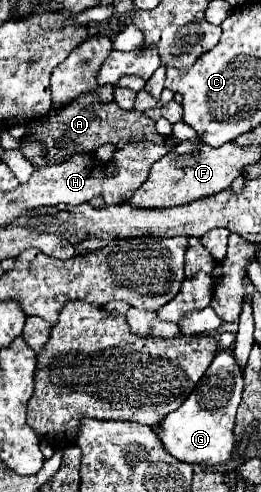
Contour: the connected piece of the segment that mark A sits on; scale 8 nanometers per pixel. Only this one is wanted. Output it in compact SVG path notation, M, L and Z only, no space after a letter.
M88 91L80 99L74 99L68 105L60 107L60 111L56 111L46 121L36 121L32 127L28 127L22 139L22 155L36 169L40 169L40 167L62 163L70 159L74 153L96 151L100 145L106 145L106 143L112 143L120 149L126 143L140 143L140 141L164 143L166 137L162 137L154 129L154 121L148 119L142 111L136 111L136 109L124 111L114 101L102 103L94 91Z

